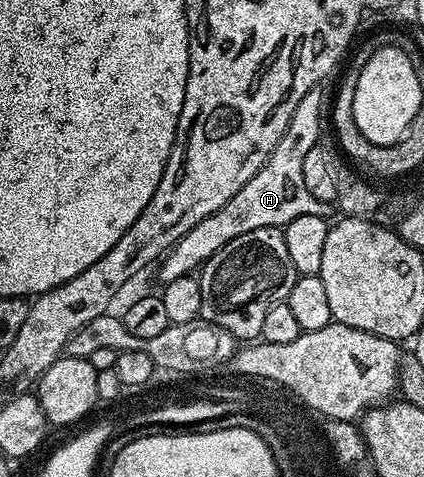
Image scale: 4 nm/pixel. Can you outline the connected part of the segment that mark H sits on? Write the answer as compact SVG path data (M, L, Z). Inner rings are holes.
M315 89L300 97L300 105L292 112L292 121L288 121L288 129L280 137L276 149L264 161L262 168L247 181L220 209L204 217L204 221L191 223L188 230L183 231L180 238L175 239L158 267L159 284L165 285L176 281L181 275L194 275L210 258L228 241L236 241L236 237L244 237L244 233L252 233L252 229L265 227L285 228L287 223L296 221L296 217L305 215L329 216L331 204L316 201L312 193L308 193L308 185L304 185L304 153L312 149L324 124L322 118L321 90Z

